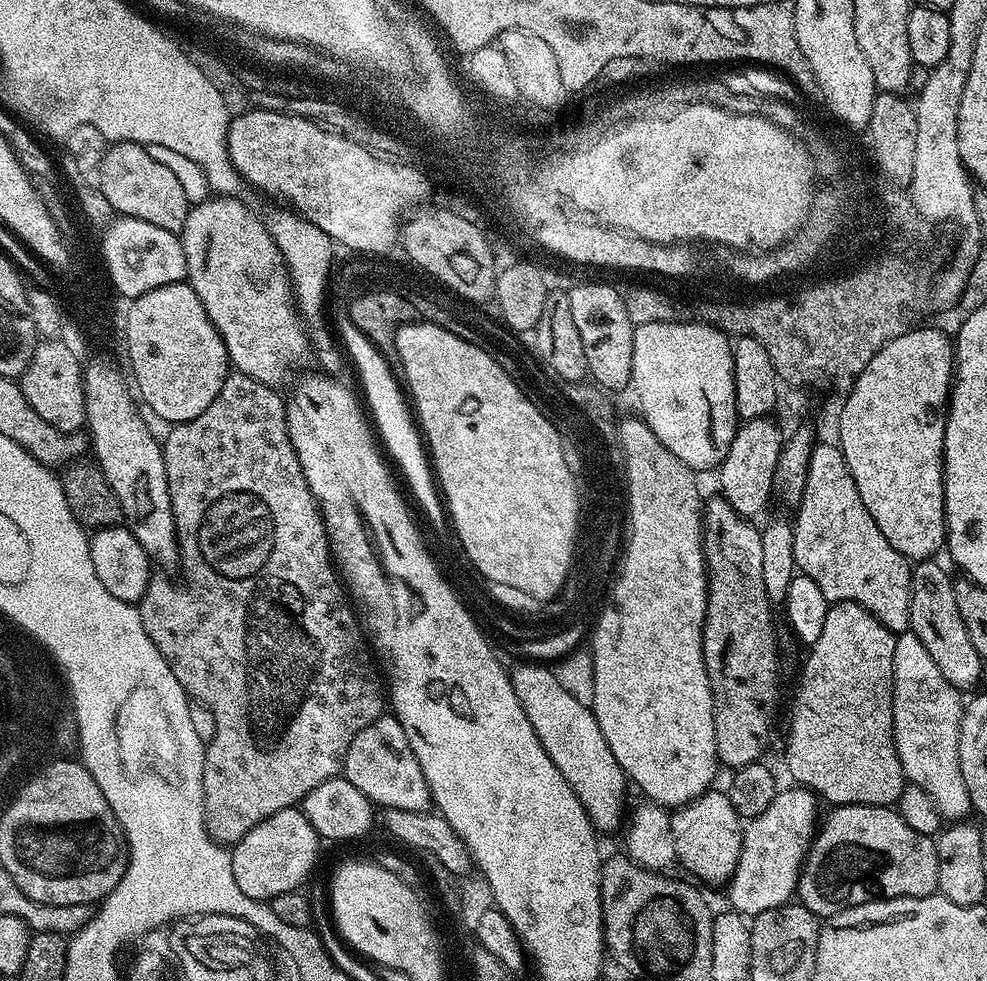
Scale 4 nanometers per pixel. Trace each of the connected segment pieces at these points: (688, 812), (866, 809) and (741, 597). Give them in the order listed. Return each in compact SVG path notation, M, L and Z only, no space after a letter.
M716 791L703 792L697 800L675 809L668 821L668 830L676 851L676 860L689 872L687 875L697 876L708 884L724 886L731 879L733 870L738 864L744 824L742 817L734 810L734 806L730 806L727 791Z
M842 804L833 807L831 811L832 813L825 820L823 817L816 835L812 837L812 842L808 845L808 852L805 853L804 862L800 865L800 880L797 881L795 890L799 903L810 909L817 918L827 918L836 912L853 908L859 904L865 904L868 900L879 900L881 897L913 896L914 898L922 898L923 896L931 896L937 891L938 854L936 853L936 841L933 837L926 834L918 834L918 830L913 830L911 826L906 826L906 822L902 822L902 818L895 807L885 806L879 808L878 806L866 806L865 804Z
M715 498L703 505L702 515L704 517L704 564L708 567L708 601L704 614L704 629L702 630L702 654L706 674L710 678L710 690L712 691L712 709L714 710L714 738L716 739L716 754L721 765L732 764L755 764L761 759L764 747L768 744L768 735L772 732L772 719L776 716L776 699L780 696L780 672L776 669L776 628L772 625L773 601L766 594L766 581L762 578L762 538L761 529L755 528L751 519L739 516L723 498Z

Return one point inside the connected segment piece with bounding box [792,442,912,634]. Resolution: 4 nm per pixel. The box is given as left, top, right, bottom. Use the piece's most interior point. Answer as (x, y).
(836, 542)

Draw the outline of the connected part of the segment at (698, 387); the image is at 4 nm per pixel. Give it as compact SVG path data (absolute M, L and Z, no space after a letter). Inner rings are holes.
M700 321L646 322L634 327L634 366L630 388L636 391L639 415L674 458L700 474L707 468L719 469L726 458L726 450L730 450L730 442L734 442L738 427L732 346L733 341L721 329Z

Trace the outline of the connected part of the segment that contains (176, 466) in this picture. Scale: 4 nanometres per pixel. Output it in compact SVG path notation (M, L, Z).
M235 370L229 371L222 382L222 390L218 390L214 402L210 402L210 406L206 406L198 418L171 425L167 429L168 437L163 437L162 451L176 527L176 546L180 549L178 564L181 569L184 567L184 584L175 584L168 574L153 575L138 602L142 626L152 645L170 666L174 678L178 678L185 693L189 697L192 695L195 703L206 705L210 714L214 714L214 738L207 741L204 749L202 828L207 835L209 832L213 836L211 839L215 843L225 846L235 846L251 828L266 818L299 805L304 796L322 781L339 777L344 767L344 755L354 734L370 726L370 722L386 712L386 688L377 661L370 651L361 621L346 595L345 585L334 567L320 505L316 503L306 482L284 424L286 400L276 392L279 391L273 385L263 384Z

